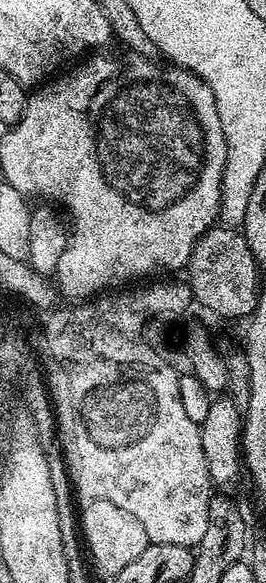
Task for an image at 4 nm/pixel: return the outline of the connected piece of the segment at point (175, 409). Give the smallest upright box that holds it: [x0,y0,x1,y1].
[44,281,214,549]

